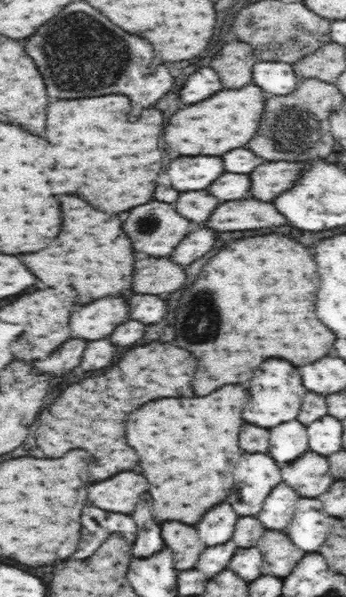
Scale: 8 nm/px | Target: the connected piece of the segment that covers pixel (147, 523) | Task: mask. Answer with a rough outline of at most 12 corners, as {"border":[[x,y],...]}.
{"border":[[147,492],[131,516],[139,528],[133,552],[141,558],[163,548]]}

